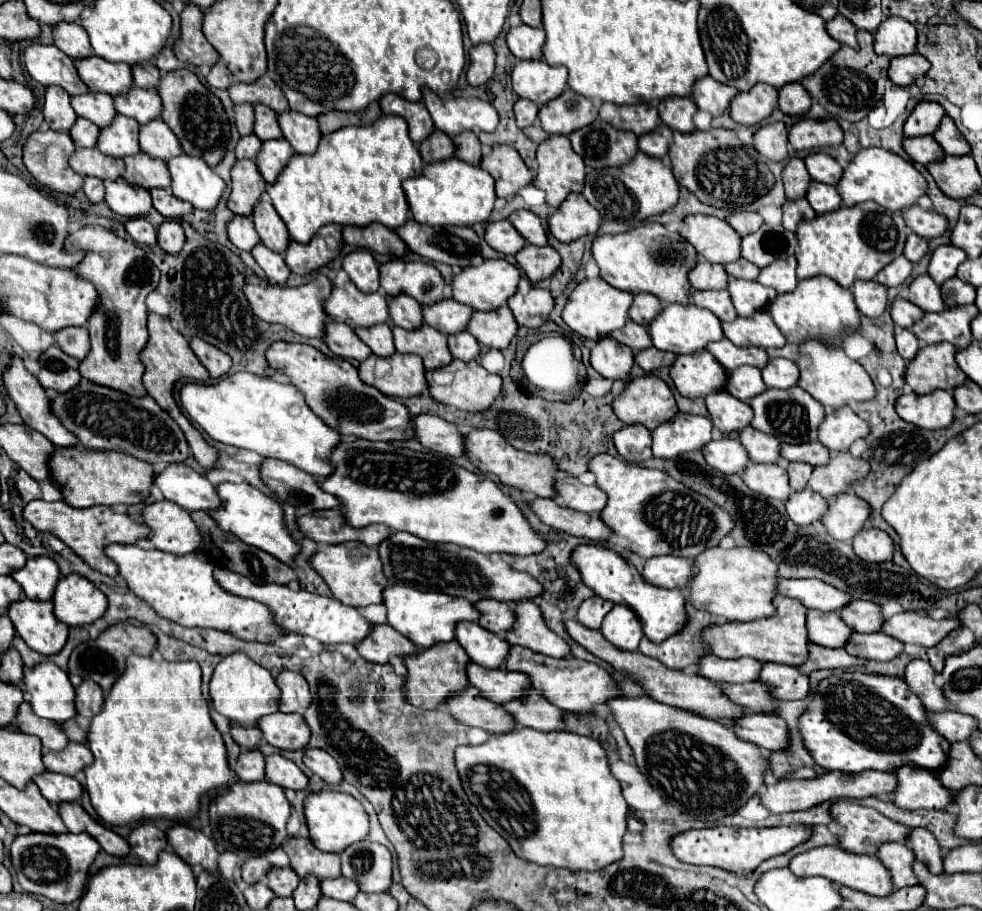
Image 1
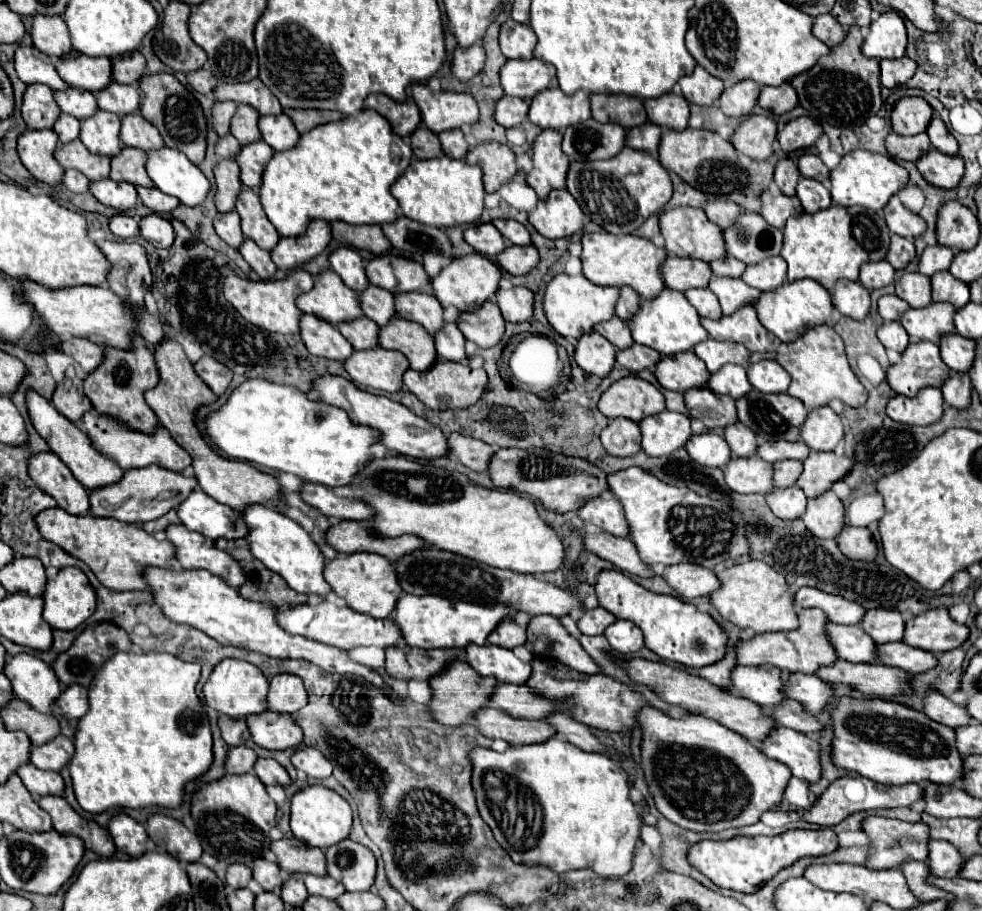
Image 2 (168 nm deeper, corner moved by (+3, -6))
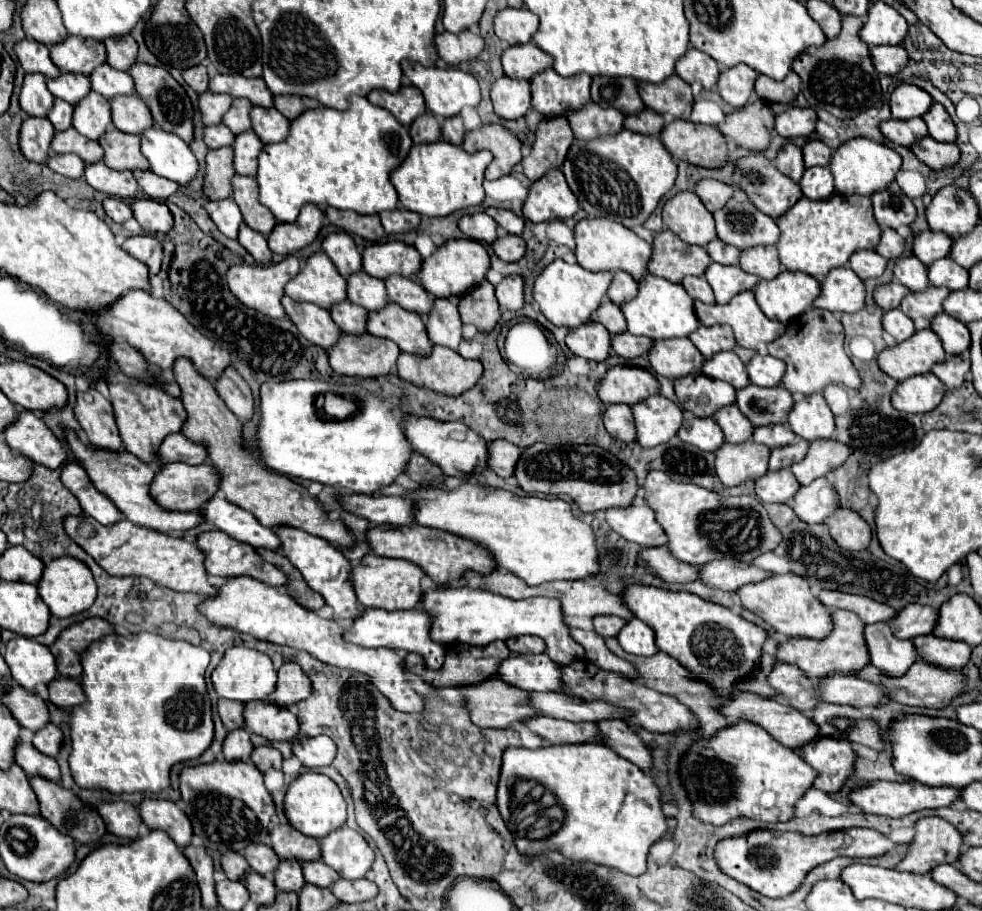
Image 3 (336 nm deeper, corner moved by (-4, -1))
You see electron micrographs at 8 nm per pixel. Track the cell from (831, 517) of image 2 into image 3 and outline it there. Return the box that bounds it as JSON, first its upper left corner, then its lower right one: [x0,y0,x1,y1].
[791,478,839,524]

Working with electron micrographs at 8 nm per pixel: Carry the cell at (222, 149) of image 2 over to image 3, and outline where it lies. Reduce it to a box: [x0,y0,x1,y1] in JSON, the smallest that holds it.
[205,124,235,148]

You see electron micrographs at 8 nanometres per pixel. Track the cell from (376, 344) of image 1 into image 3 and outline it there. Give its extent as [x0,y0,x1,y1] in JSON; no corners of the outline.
[329,300,369,336]

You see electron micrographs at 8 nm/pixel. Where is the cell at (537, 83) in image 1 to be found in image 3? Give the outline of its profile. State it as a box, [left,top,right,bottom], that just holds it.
[501,42,553,80]

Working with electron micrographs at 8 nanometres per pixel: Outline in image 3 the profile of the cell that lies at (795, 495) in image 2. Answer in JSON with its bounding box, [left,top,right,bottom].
[755,470,801,504]

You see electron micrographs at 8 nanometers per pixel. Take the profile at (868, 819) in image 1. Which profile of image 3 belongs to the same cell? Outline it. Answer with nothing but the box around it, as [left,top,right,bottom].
[895,816,963,874]

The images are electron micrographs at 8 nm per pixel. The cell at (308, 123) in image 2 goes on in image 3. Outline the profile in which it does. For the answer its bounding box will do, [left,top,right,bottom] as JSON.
[275,96,321,120]

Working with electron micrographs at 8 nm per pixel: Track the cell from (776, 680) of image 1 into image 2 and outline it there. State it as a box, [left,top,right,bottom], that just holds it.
[784,673,834,715]

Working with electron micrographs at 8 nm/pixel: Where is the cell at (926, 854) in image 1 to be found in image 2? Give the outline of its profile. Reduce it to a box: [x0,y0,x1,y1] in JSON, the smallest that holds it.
[928,841,966,879]

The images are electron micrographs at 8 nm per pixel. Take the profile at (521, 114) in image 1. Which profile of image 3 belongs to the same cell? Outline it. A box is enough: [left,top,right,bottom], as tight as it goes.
[491,76,531,120]

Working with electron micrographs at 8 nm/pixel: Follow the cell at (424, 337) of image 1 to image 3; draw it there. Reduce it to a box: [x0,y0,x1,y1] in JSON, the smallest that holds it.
[367,302,433,356]

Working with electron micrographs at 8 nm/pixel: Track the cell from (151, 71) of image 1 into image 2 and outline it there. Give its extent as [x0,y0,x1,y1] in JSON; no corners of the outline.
[112,51,146,85]

